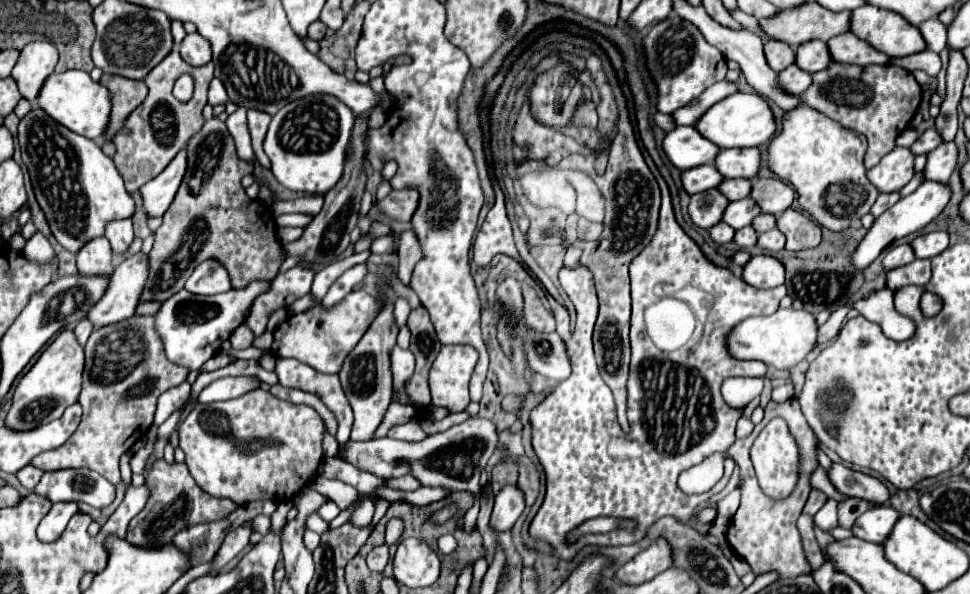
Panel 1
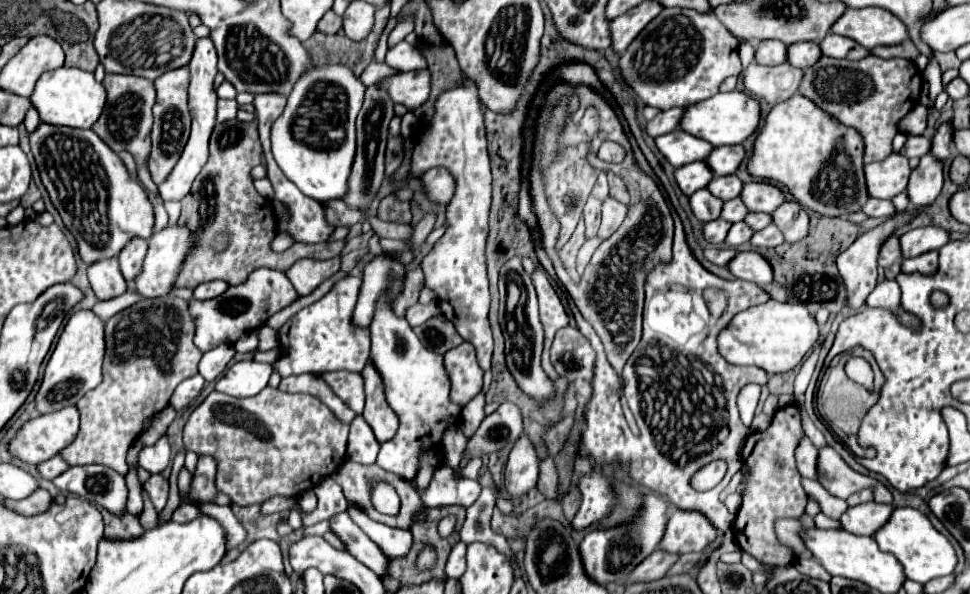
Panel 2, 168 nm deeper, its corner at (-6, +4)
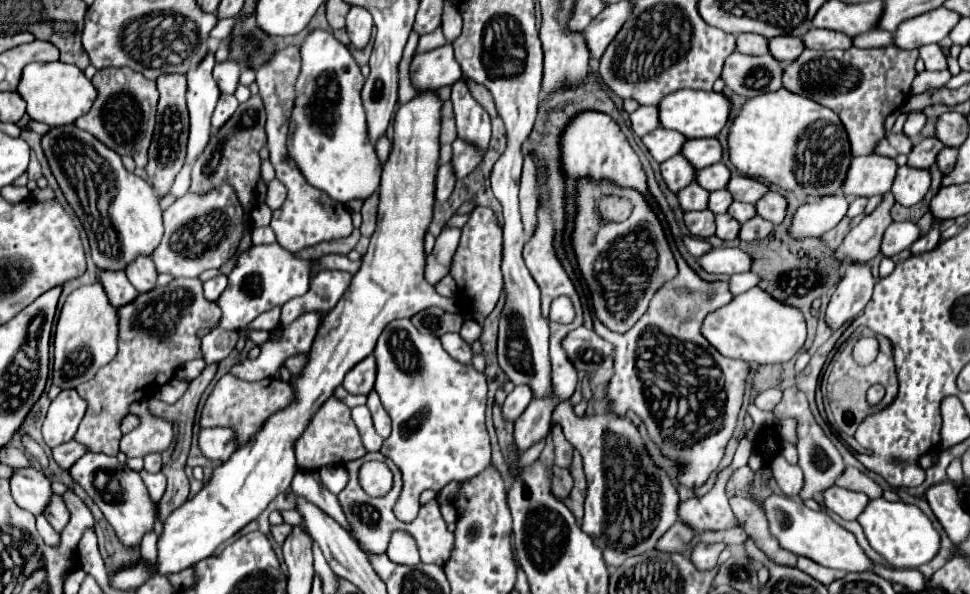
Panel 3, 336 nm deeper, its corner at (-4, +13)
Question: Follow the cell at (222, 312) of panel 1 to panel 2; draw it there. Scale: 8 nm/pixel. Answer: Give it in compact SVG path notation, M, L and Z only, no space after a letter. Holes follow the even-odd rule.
M256 269L248 275L248 279L242 285L228 287L220 297L200 301L190 299L188 311L194 319L196 333L194 333L194 345L206 353L218 345L234 345L244 333L258 329L264 325L276 311L290 305L296 299L296 291L292 289L292 283L282 271L274 269Z

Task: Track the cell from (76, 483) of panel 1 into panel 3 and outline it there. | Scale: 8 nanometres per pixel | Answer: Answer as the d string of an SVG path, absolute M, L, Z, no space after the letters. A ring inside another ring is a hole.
M88 452L82 456L72 468L70 468L72 478L88 492L88 496L100 506L104 518L108 524L114 528L118 540L122 546L132 548L140 546L142 538L146 532L154 530L156 522L156 504L150 500L148 490L140 478L138 472L130 470L128 466L124 468L116 456L106 456L98 452Z

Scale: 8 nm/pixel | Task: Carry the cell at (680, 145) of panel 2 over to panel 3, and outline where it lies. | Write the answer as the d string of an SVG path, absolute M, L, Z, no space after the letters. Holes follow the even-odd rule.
M656 128L654 132L642 136L642 142L656 162L664 162L682 150L686 138L678 136L678 132L666 132L664 128Z

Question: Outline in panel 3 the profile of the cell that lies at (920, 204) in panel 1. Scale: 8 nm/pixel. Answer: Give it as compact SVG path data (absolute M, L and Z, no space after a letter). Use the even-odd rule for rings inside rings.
M846 264L846 274L826 308L826 326L834 332L846 322L852 322L856 316L860 316L872 298L872 288L874 278L868 266Z

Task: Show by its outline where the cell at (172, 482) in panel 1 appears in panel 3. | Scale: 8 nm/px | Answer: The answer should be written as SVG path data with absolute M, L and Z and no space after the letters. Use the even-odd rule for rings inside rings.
M202 428L200 432L200 450L210 460L226 460L236 450L236 434L232 428Z

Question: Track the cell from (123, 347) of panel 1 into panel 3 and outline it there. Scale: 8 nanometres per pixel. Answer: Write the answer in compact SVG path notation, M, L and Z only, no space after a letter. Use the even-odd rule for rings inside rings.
M176 278L168 286L162 286L162 288L150 290L146 294L140 294L134 300L134 304L122 306L118 310L118 316L120 316L118 354L114 356L114 360L110 364L102 366L92 380L88 380L88 382L84 382L76 388L78 394L88 402L88 410L86 410L86 416L80 422L80 428L74 436L74 440L78 440L80 444L84 442L90 448L90 452L104 452L104 454L110 454L110 456L118 454L118 442L122 438L120 422L128 414L128 406L132 402L148 398L150 392L158 392L158 388L162 384L170 382L176 368L180 368L188 360L202 358L198 330L214 328L220 322L222 310L214 302L208 302L204 298L200 278Z

